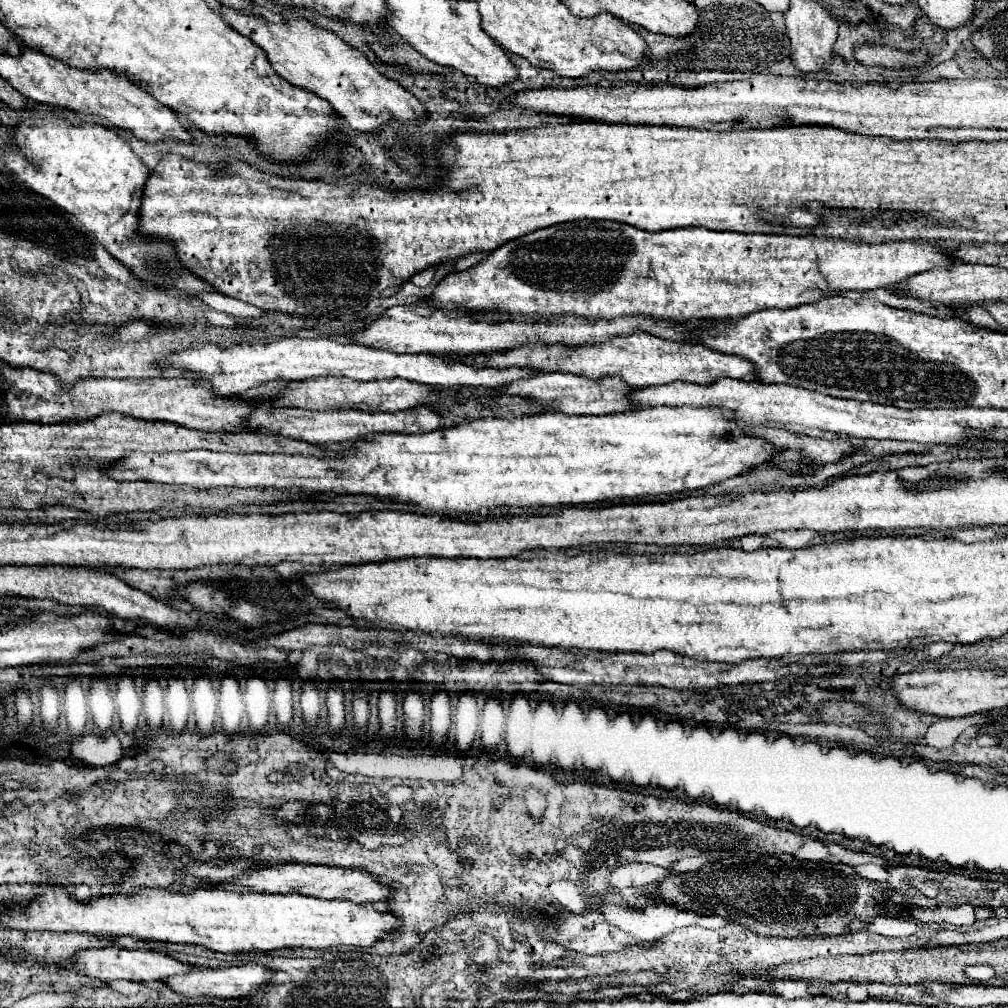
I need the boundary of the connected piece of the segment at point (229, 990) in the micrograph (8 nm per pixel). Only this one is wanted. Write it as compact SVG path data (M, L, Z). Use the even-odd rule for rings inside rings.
M246 963L246 965L226 965L226 967L208 967L208 969L194 969L184 975L174 975L168 979L162 979L162 983L172 989L178 995L184 997L198 997L198 995L212 995L220 999L234 999L234 997L246 997L252 995L256 989L262 989L266 983L270 983L268 969L256 963Z

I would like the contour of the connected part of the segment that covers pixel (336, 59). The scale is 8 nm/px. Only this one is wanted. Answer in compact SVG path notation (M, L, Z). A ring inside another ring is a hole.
M218 5L218 11L230 27L234 27L240 35L252 39L258 47L264 49L274 71L280 77L286 77L286 81L290 81L296 87L318 93L318 97L326 99L332 105L332 109L348 121L352 129L374 131L380 129L392 117L406 123L418 121L426 115L424 105L412 93L402 89L398 81L378 73L378 69L368 61L368 57L360 49L342 41L336 33L316 27L304 17L272 23L266 17L254 17L224 5Z

